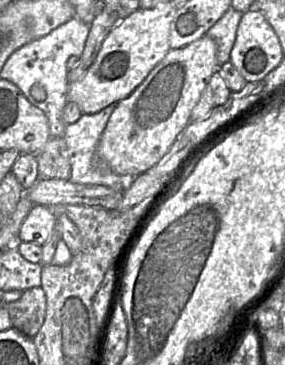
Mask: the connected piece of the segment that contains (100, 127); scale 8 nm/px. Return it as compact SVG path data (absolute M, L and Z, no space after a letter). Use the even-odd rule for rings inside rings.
M111 104L95 114L82 114L75 123L66 125L63 138L67 144L71 163L71 177L69 181L72 183L102 185L119 190L126 190L132 183L134 177L115 174L100 161L96 153L99 140L115 106L116 104Z

